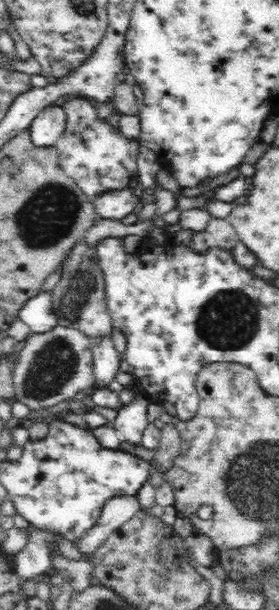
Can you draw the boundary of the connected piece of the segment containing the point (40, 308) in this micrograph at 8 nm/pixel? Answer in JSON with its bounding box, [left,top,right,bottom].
[18,291,58,333]

